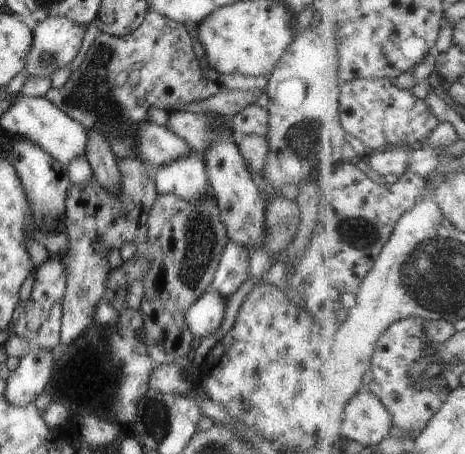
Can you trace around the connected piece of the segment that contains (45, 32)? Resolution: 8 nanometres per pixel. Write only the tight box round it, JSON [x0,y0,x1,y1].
[22,16,87,79]

